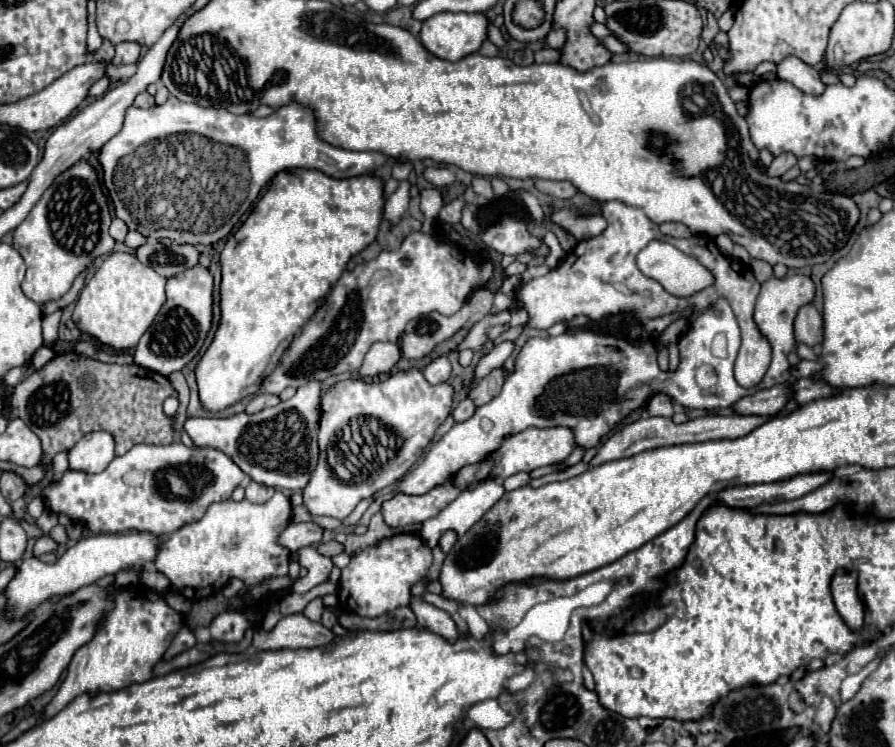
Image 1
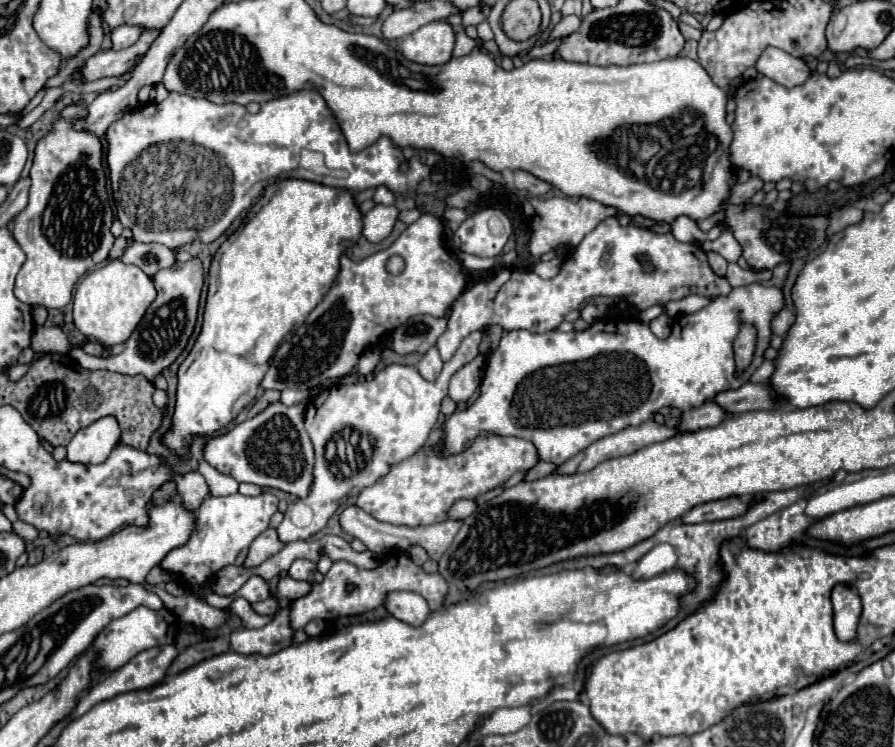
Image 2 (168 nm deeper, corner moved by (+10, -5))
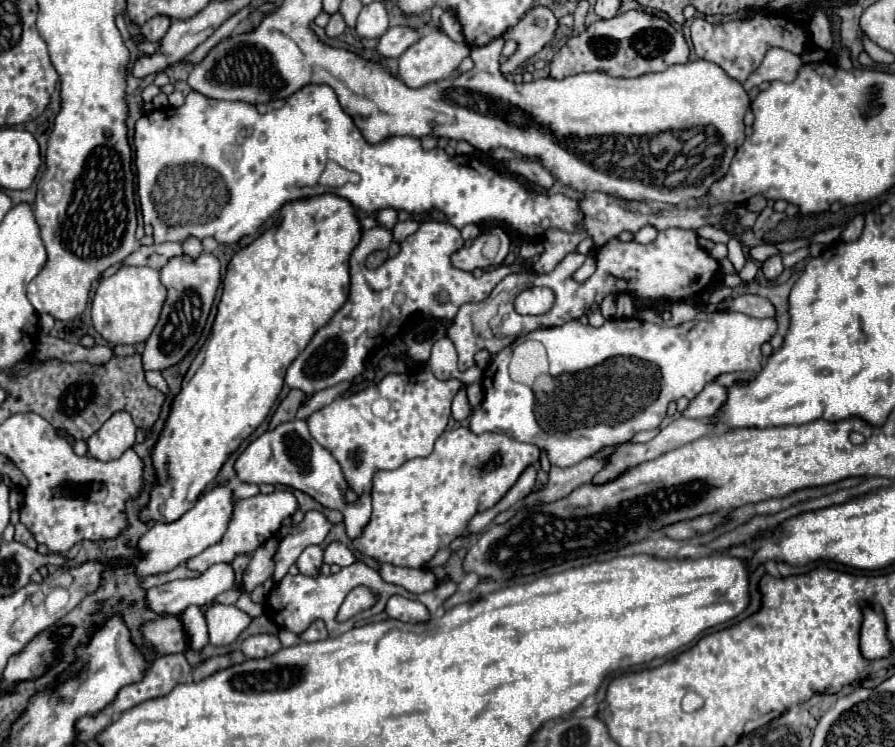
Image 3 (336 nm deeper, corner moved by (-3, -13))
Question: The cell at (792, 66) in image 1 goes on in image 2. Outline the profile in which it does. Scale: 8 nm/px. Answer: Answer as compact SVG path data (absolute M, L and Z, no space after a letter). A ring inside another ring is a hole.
M766 48L766 52L762 52L762 56L758 58L756 70L786 88L800 86L810 76L810 70L804 60L798 60L778 48Z

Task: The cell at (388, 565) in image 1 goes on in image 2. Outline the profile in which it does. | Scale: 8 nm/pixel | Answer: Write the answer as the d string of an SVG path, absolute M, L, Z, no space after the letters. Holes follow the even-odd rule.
M392 552L388 554L380 566L372 568L372 570L364 570L358 568L350 562L334 562L330 572L324 576L322 584L314 584L312 592L292 600L290 604L290 626L294 630L302 630L310 620L322 618L322 620L334 620L340 616L356 616L362 612L370 612L378 606L386 604L386 598L390 592L416 592L420 596L426 598L428 606L432 612L440 610L444 606L444 598L448 594L448 584L446 580L442 580L440 574L428 574L424 572L418 564L414 564L410 560L410 556L406 552ZM348 586L352 586L352 590L348 590Z

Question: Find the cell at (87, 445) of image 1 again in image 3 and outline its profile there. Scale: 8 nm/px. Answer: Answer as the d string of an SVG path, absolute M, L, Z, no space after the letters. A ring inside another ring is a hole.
M115 412L89 440L89 456L97 460L115 460L135 444L135 424L129 412Z

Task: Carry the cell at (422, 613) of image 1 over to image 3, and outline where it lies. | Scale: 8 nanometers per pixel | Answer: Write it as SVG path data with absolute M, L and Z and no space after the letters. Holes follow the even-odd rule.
M391 596L385 606L385 612L389 618L401 620L401 622L411 622L411 624L415 624L419 620L429 620L429 612L423 604L419 604L417 600L403 598L403 596Z

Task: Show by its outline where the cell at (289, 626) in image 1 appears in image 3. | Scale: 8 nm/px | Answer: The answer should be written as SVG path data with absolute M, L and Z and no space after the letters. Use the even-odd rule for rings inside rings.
M259 634L259 636L249 636L241 644L241 652L247 658L265 658L275 654L281 648L281 642L273 634Z

